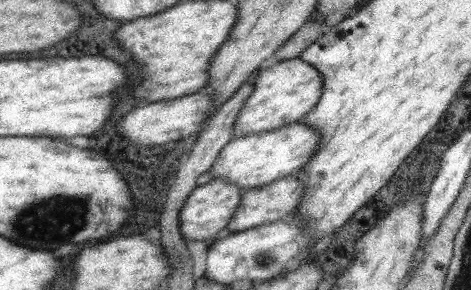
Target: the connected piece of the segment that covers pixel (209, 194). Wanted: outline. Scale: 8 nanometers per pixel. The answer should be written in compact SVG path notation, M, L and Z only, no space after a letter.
M212 179L206 184L194 187L186 200L183 208L178 212L178 230L184 240L194 240L194 242L205 242L212 244L214 236L224 230L228 220L232 219L232 214L236 211L236 206L241 203L242 190L234 183L228 183L224 179Z

